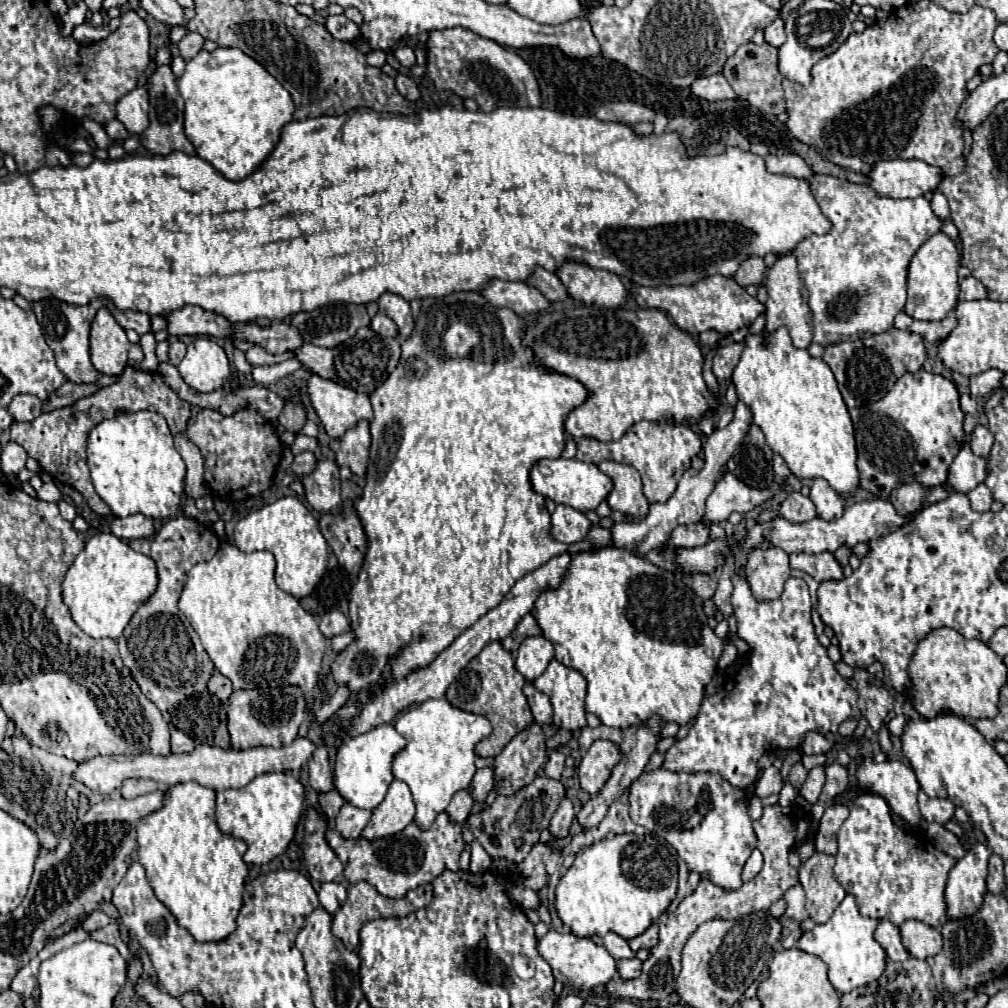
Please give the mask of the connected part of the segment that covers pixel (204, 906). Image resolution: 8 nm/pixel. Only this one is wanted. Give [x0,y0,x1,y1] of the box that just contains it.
[138,782,248,942]

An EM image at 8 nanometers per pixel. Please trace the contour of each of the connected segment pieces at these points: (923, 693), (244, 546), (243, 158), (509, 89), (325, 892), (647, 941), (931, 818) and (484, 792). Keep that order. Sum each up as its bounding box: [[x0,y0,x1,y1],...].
[[904,628,1006,720],[234,496,328,598],[178,48,294,180],[426,28,542,110],[318,882,346,914],[628,924,658,952],[918,790,954,824],[470,768,494,802]]

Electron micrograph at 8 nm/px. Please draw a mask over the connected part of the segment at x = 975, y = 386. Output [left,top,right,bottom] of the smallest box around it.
[970,370,1004,396]

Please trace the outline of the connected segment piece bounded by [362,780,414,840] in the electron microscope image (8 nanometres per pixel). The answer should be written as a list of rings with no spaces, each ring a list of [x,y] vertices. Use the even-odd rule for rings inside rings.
[[[394,780],[388,788],[384,802],[374,810],[368,826],[362,832],[366,840],[390,838],[402,832],[414,820],[414,800],[408,786],[400,780]]]

